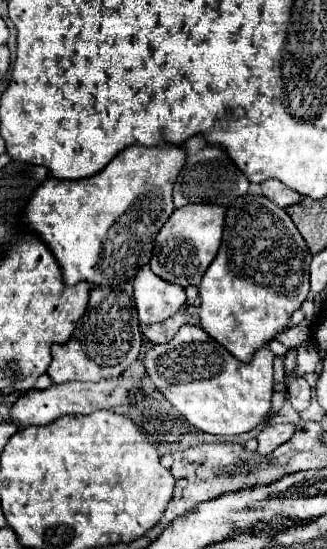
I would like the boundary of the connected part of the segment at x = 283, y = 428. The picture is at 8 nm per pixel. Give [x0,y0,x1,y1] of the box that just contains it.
[256,423,296,455]

